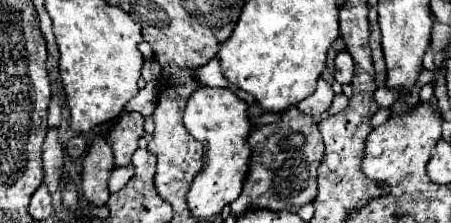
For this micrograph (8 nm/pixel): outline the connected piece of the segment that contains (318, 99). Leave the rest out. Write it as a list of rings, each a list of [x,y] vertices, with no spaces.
[[[318,79],[318,89],[316,89],[316,93],[310,95],[310,97],[306,97],[306,99],[302,99],[296,107],[298,107],[302,113],[320,117],[324,111],[330,109],[332,99],[334,99],[332,87],[330,87],[324,79]]]

